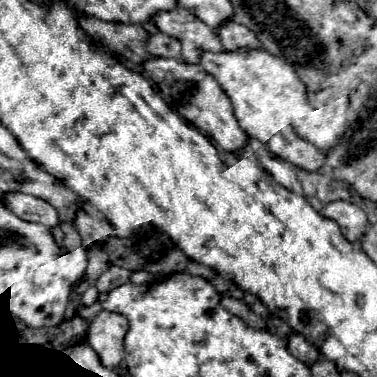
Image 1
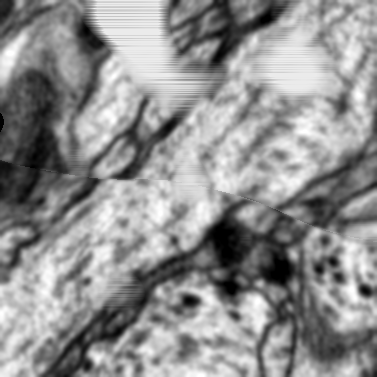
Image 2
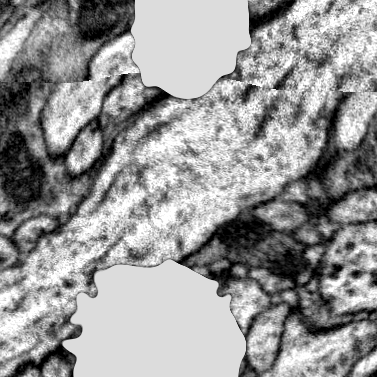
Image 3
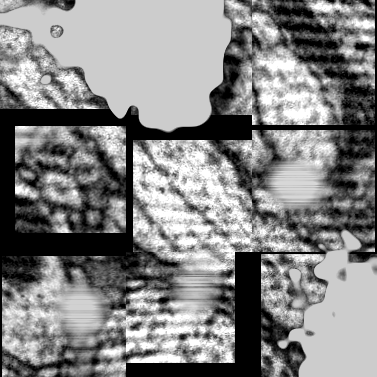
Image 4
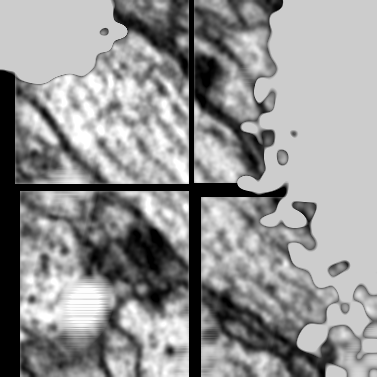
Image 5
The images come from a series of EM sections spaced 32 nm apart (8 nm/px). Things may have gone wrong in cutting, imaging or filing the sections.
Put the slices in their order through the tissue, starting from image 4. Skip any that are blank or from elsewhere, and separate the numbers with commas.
4, 1, 5, 2, 3

